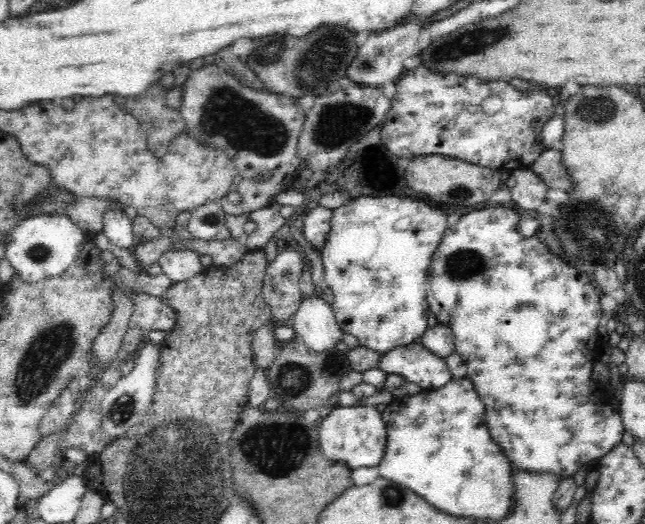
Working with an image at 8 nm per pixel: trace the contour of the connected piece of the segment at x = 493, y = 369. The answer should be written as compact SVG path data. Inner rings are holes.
M489 204L489 205L487 205L487 206L484 206L484 208L483 208L483 209L478 209L478 210L476 210L476 209L474 209L474 210L469 210L469 213L468 213L468 214L465 214L465 215L462 215L462 216L461 216L461 217L460 217L460 218L459 218L459 220L458 220L458 222L457 222L457 223L456 223L456 224L454 224L454 226L450 226L450 228L449 228L449 227L448 227L448 228L447 228L447 229L446 229L446 230L445 230L445 231L444 231L444 234L443 234L443 235L442 235L442 238L441 238L441 241L440 241L440 244L438 244L438 246L437 246L437 249L436 249L436 252L434 252L434 254L432 254L432 272L429 272L429 288L430 288L430 292L428 292L428 294L427 294L427 301L428 301L428 304L429 304L429 305L430 305L430 310L431 310L431 312L433 312L433 313L434 313L434 314L436 314L436 317L437 317L437 318L438 318L438 322L439 322L439 323L438 323L438 324L444 324L444 325L446 325L446 326L448 326L448 327L449 327L449 329L450 329L450 330L451 330L451 331L452 331L452 334L453 334L453 335L454 335L454 340L455 340L455 351L456 351L456 352L457 352L457 353L458 353L458 354L460 354L460 355L461 355L461 356L462 356L462 357L463 357L463 358L464 358L464 360L465 360L465 363L466 363L466 366L467 366L467 377L468 377L468 378L469 378L469 379L470 379L470 380L471 380L471 381L472 381L472 383L474 383L474 388L475 388L475 390L476 390L476 391L478 391L478 396L479 396L479 397L480 397L480 399L482 399L482 402L483 402L483 403L484 403L484 406L485 406L485 407L486 407L486 426L487 426L487 427L488 427L488 429L490 429L490 435L492 435L492 440L494 440L494 442L496 442L496 443L498 443L498 446L499 446L499 447L500 447L500 448L502 448L502 452L503 452L503 454L504 454L504 455L506 455L506 458L507 458L507 459L508 459L508 460L509 460L509 461L510 461L510 464L511 464L511 465L514 465L514 468L515 468L515 470L524 470L524 471L530 471L530 472L547 472L547 474L554 474L554 475L558 475L558 478L562 478L562 477L563 477L563 476L568 476L568 475L573 475L573 474L574 474L574 473L575 473L575 472L576 472L576 470L578 470L578 469L579 469L579 468L580 468L580 467L582 467L582 466L587 466L587 467L588 467L588 468L589 468L589 467L590 467L590 466L592 466L592 465L595 465L595 463L596 463L596 460L598 460L598 459L600 459L600 458L601 458L601 456L602 456L602 455L604 455L604 454L608 454L608 452L610 452L610 450L612 450L612 448L614 448L614 446L616 446L616 444L618 444L618 443L620 443L620 442L622 442L622 440L621 440L621 436L622 436L622 435L623 435L623 432L624 432L624 430L625 430L625 428L624 428L624 427L623 427L623 422L622 422L622 421L621 421L621 418L620 418L620 415L619 415L619 413L616 413L616 412L614 412L614 411L613 411L613 409L612 409L612 408L611 408L611 407L610 407L610 405L609 405L609 406L608 406L608 405L606 405L606 400L595 400L595 399L594 399L594 398L592 398L592 396L591 396L591 393L592 393L592 392L593 392L593 389L596 389L596 388L597 388L597 386L598 386L598 385L599 385L599 384L597 384L597 383L595 383L595 382L594 382L594 381L593 381L593 380L592 380L592 377L591 377L591 372L592 372L592 363L593 363L593 362L594 362L594 360L595 360L595 359L596 359L596 358L595 358L595 356L596 356L596 352L598 352L598 351L599 351L599 350L600 350L600 349L601 349L601 346L602 346L602 344L603 344L603 343L602 343L602 341L601 341L601 340L600 340L600 337L599 337L599 335L598 335L598 329L597 329L597 326L598 326L598 322L600 322L600 317L601 317L601 307L600 307L600 303L599 303L599 295L600 295L600 292L599 292L599 291L598 291L598 288L597 288L597 287L594 287L594 286L593 286L593 285L592 285L592 282L591 282L591 281L590 281L590 279L589 279L589 278L588 278L588 275L586 275L586 274L585 274L585 273L584 273L584 272L581 272L581 271L578 271L578 269L576 269L576 265L573 265L573 264L572 264L572 265L571 265L571 264L570 264L570 262L568 262L568 260L567 260L567 259L566 259L566 258L565 258L565 257L560 257L560 255L557 255L557 254L554 254L554 252L552 252L552 251L550 251L550 248L548 248L548 246L546 246L546 244L543 244L543 243L542 243L542 242L541 242L541 241L540 241L540 240L539 240L539 239L538 239L538 237L536 237L536 235L533 235L533 236L531 236L531 237L524 237L524 236L523 236L523 235L522 235L522 234L521 234L521 233L520 233L520 232L519 232L519 231L518 231L518 224L520 224L520 218L521 218L521 217L520 217L520 214L519 214L519 213L518 213L518 212L517 212L517 210L516 210L516 208L515 208L515 207L514 207L514 206L513 206L513 205L511 205L511 204L509 204L509 205L502 205L502 204ZM456 264L458 264L458 266L460 266L460 268L458 268L458 272L460 272L460 276L458 276L458 274L456 274L456 272L448 272L448 270L446 270L446 268L450 268L450 266L452 266L452 268L454 268L454 266L456 266Z

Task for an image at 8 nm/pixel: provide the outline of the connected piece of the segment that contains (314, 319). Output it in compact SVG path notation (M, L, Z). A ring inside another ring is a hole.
M316 293L303 297L292 319L296 337L313 352L329 351L341 339L343 330L334 316L334 309Z

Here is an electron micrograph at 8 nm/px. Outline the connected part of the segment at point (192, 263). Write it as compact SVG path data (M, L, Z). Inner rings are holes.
M170 250L157 258L158 266L162 269L162 275L173 283L181 283L194 278L198 273L204 272L200 263L200 255L194 251Z

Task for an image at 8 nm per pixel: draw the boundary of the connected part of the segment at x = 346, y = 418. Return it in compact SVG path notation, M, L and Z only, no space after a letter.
M337 405L320 421L318 440L320 450L328 460L346 462L350 468L372 468L384 456L386 442L386 423L375 406L343 406Z

